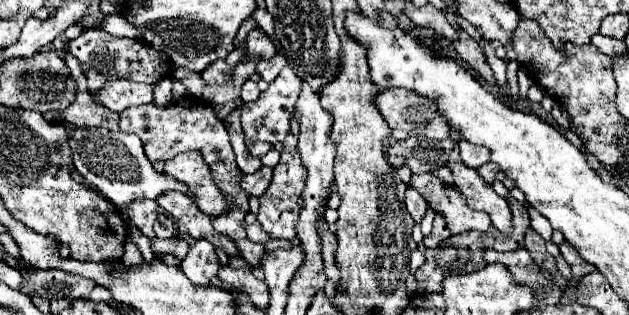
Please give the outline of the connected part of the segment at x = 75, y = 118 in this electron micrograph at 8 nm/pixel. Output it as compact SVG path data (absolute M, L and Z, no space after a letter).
M67 53L65 63L69 65L73 79L77 81L77 97L65 111L48 111L43 117L53 123L65 121L65 123L79 125L79 127L105 127L113 133L119 131L119 115L115 111L91 101L91 93L87 89L85 75L83 75L81 67L77 65L77 61L73 59L73 55Z

